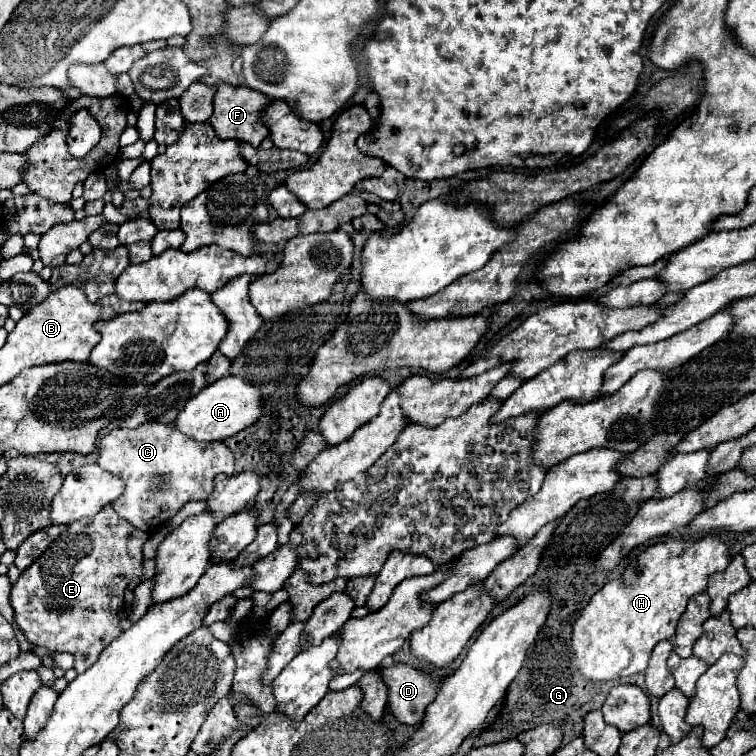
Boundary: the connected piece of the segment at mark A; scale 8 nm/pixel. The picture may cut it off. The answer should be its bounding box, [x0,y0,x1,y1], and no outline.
[174,376,264,442]

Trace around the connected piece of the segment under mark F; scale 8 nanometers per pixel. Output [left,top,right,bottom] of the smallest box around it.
[210,84,270,146]

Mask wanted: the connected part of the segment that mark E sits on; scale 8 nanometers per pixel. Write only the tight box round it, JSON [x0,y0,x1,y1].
[10,506,148,674]

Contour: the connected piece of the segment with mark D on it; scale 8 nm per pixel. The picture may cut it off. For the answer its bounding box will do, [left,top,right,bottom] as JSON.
[380,664,438,726]

